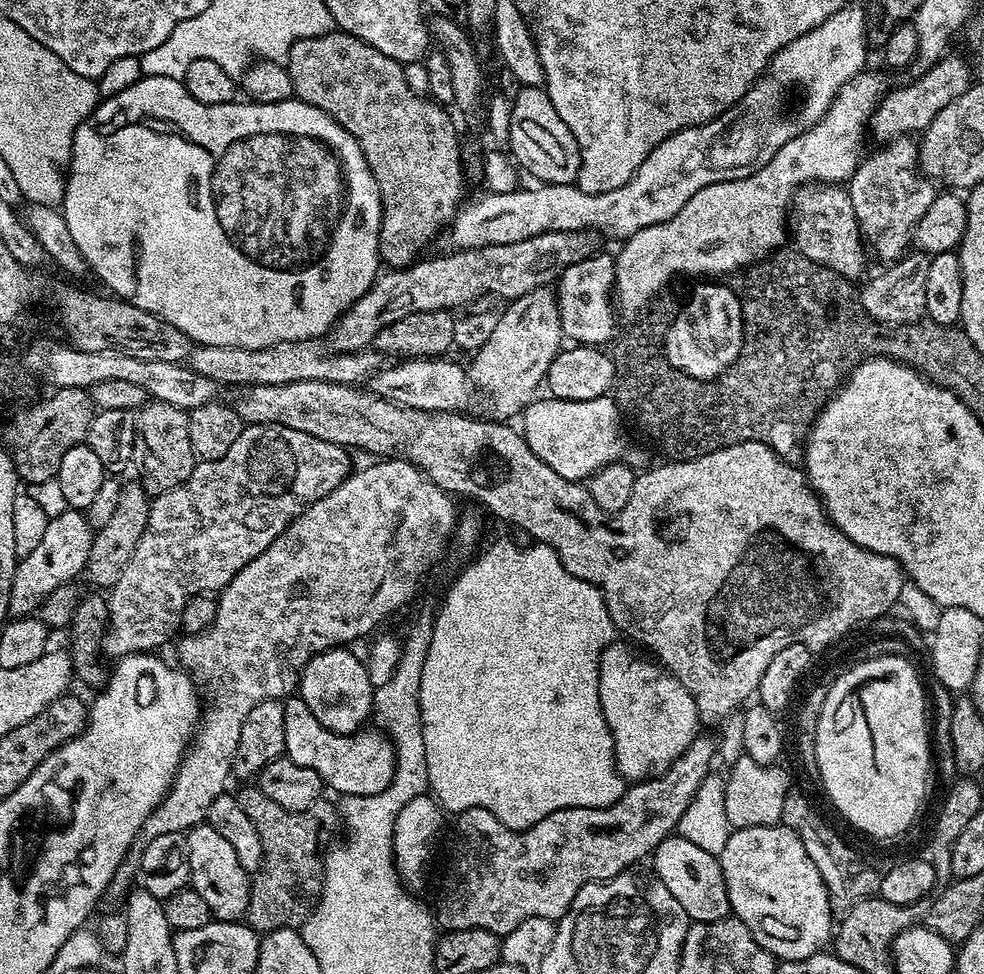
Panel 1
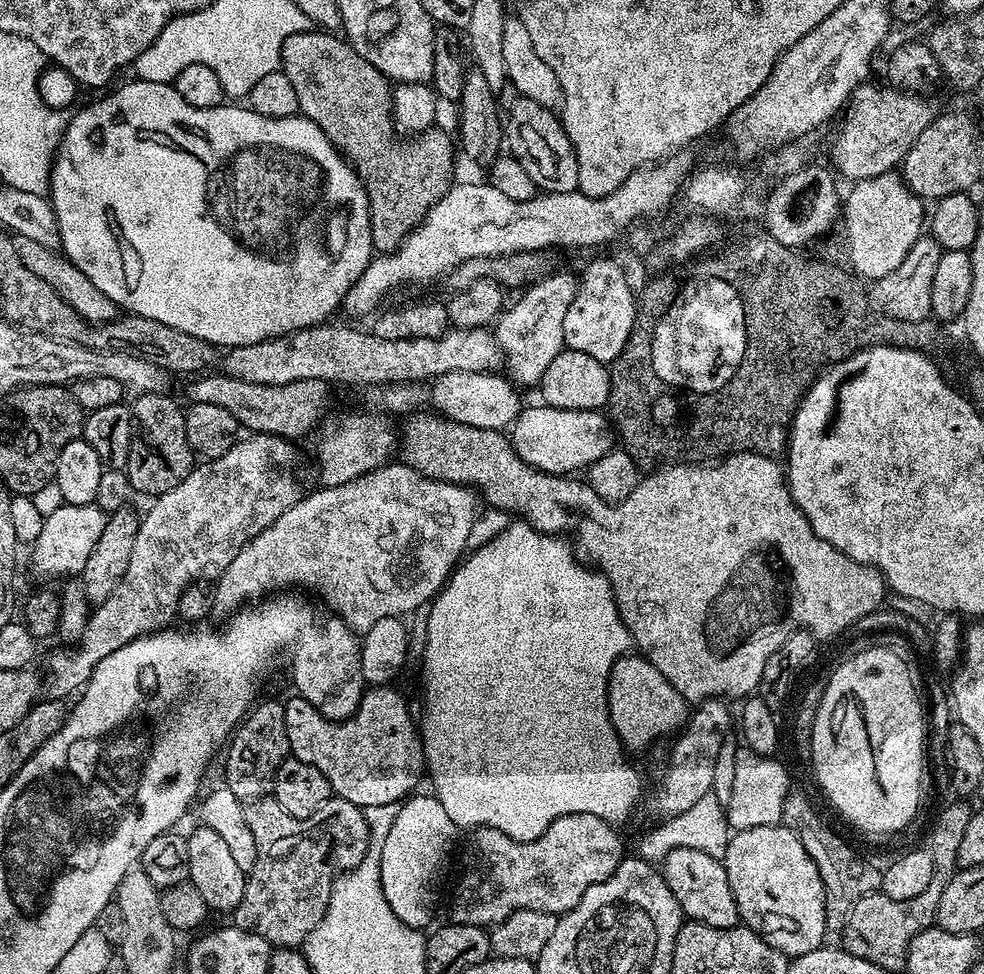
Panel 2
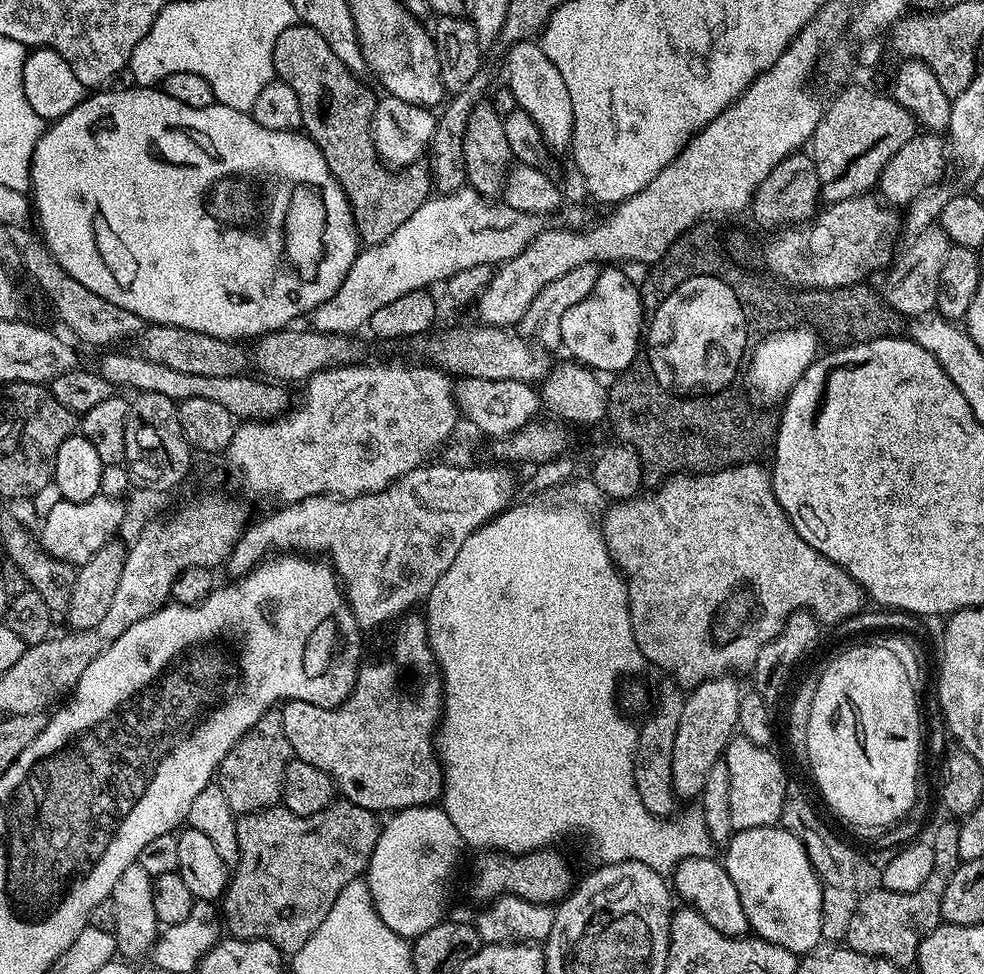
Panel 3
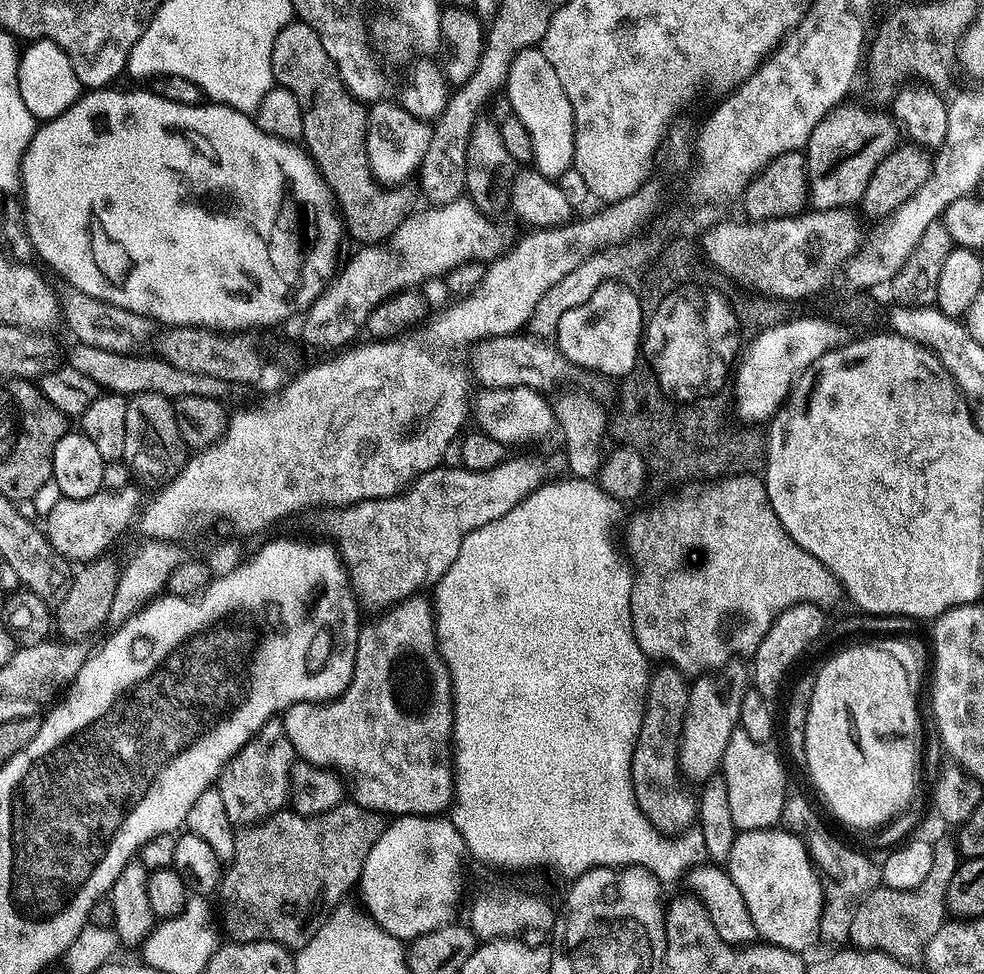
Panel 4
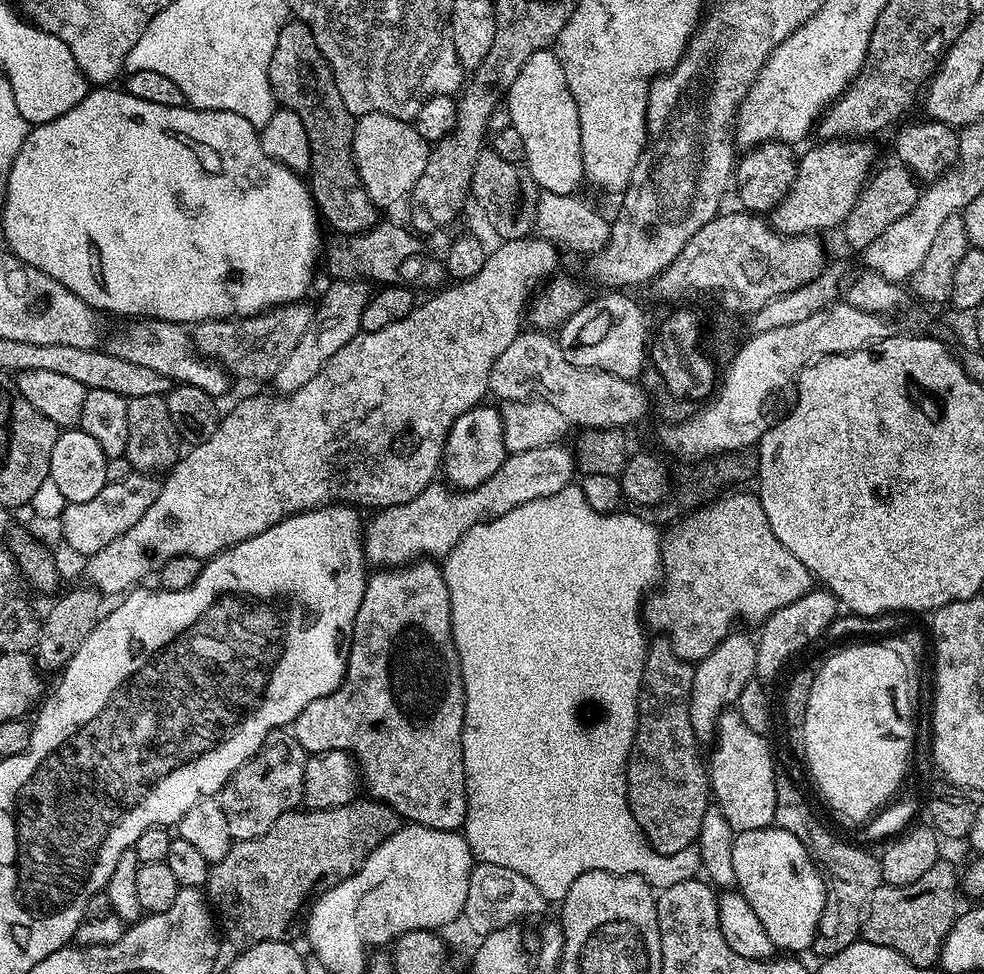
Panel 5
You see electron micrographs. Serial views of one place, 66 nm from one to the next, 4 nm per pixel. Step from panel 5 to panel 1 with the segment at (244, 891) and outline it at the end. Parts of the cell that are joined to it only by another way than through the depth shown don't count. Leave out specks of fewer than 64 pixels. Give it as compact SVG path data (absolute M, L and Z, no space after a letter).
M258 786L241 788L244 789L235 793L236 801L242 810L246 810L246 818L254 822L264 851L263 865L252 876L246 922L257 934L267 934L279 928L299 929L316 907L324 889L324 858L326 849L333 843L336 824L338 828L337 805L335 808L328 798L321 798L304 812L291 812L278 806L274 798L266 798Z

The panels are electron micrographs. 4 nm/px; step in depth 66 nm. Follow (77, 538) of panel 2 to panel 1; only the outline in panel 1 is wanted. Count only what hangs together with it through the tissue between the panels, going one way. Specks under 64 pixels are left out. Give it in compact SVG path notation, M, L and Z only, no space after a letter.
M69 510L51 517L38 546L19 557L10 586L9 617L33 615L42 606L46 594L58 590L58 586L73 583L77 579L75 576L87 569L93 535L94 529L83 511Z

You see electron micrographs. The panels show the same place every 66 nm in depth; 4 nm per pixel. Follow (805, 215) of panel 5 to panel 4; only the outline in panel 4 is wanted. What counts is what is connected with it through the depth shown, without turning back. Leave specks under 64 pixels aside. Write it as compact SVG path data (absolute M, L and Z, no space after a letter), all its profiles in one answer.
M837 106L825 116L818 126L810 134L806 145L806 171L808 174L808 199L811 207L817 212L826 212L835 208L851 209L859 205L866 194L866 186L870 182L870 174L878 170L878 162L886 158L898 146L898 125L895 119L872 112L866 112L862 108L848 108L849 106Z

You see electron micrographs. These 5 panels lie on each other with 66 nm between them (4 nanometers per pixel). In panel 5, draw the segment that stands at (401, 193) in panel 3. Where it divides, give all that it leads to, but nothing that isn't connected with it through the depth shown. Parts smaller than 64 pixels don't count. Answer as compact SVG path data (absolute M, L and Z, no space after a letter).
M292 18L282 26L278 34L278 46L274 46L274 58L270 58L270 70L268 71L272 94L277 105L294 110L298 118L302 118L302 126L306 126L306 138L310 138L310 154L312 166L310 169L310 191L319 215L323 223L332 227L331 231L336 234L352 236L355 232L364 232L372 228L378 222L378 206L368 196L368 191L362 187L360 175L356 169L356 163L352 157L352 129L354 117L350 110L342 102L342 94L338 94L336 79L332 77L330 66L318 50L314 42L314 34L310 34L310 26L302 21Z

